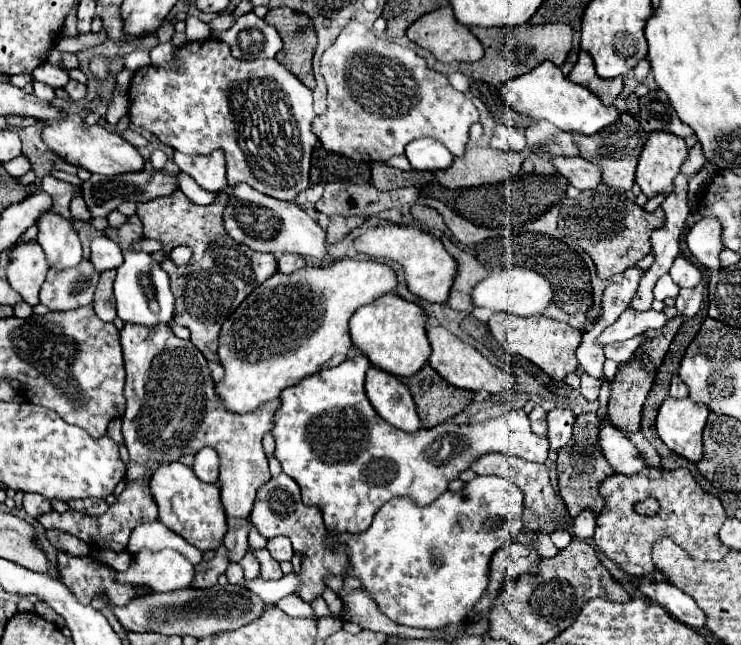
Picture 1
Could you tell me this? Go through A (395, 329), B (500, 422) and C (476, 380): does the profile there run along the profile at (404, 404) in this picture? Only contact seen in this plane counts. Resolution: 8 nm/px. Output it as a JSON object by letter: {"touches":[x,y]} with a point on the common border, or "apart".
{"A":{"touches":[386,371]},"B":{"touches":[379,414]},"C":"apart"}

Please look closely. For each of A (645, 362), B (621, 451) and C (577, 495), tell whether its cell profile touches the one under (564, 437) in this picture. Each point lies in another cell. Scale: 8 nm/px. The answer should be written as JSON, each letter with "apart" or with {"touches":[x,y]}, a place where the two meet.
{"A":"apart","B":"apart","C":{"touches":[571,436]}}

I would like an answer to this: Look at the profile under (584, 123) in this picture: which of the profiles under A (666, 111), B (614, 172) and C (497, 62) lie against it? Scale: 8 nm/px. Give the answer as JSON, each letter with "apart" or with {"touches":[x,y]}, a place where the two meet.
{"A":"apart","B":{"touches":[598,131]},"C":{"touches":[531,70]}}

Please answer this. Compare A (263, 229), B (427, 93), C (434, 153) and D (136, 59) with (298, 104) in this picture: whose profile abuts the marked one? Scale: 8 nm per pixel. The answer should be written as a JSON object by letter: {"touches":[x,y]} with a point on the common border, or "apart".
{"A":{"touches":[262,192]},"B":{"touches":[312,129]},"C":"apart","D":{"touches":[142,67]}}

